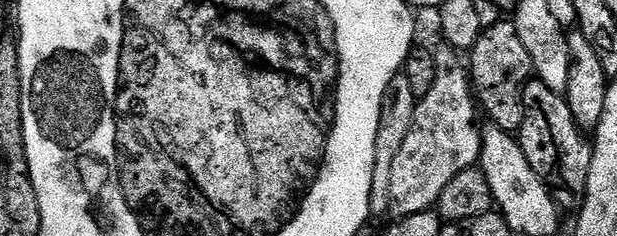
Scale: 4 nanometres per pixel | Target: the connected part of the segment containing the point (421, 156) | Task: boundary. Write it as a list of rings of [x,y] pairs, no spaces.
[[[440,45],[434,52],[437,77],[433,77],[429,93],[417,100],[409,133],[397,157],[393,157],[393,169],[389,169],[387,209],[395,219],[432,210],[441,193],[445,193],[445,185],[449,185],[457,173],[479,162],[481,115],[468,68],[464,60],[463,63],[459,60],[462,59],[460,52],[454,47]]]

